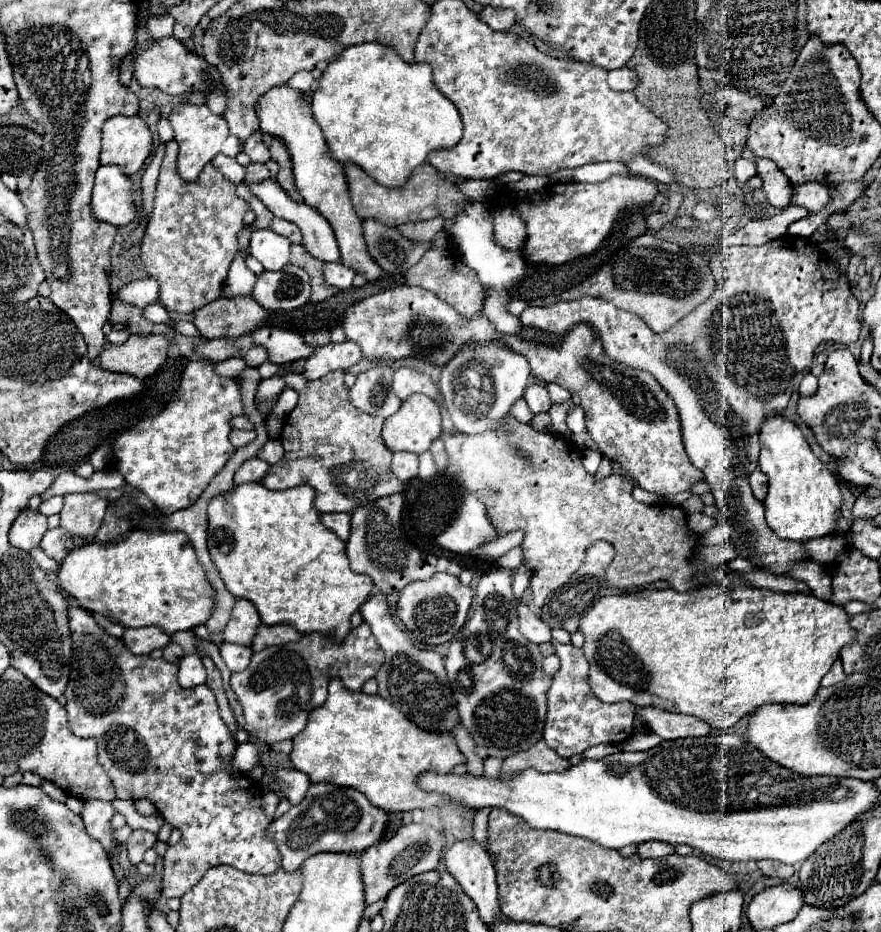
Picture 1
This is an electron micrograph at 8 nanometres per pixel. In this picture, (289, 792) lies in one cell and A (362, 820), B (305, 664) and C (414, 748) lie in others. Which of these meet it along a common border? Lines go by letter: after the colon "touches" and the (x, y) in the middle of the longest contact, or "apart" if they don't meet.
A: touches (303, 797)
B: apart
C: touches (304, 773)

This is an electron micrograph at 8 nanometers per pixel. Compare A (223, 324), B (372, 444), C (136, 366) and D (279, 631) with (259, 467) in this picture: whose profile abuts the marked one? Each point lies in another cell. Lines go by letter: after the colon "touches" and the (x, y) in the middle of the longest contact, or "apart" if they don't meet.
A: apart
B: touches (266, 473)
C: apart
D: apart

